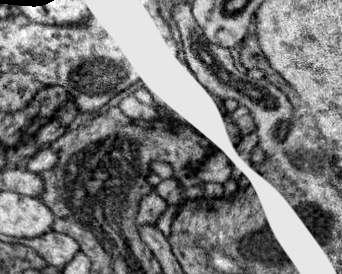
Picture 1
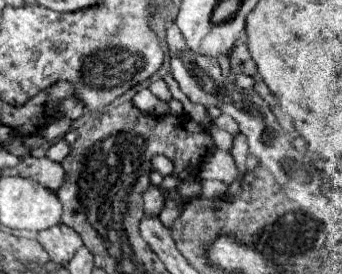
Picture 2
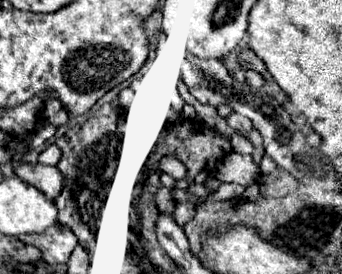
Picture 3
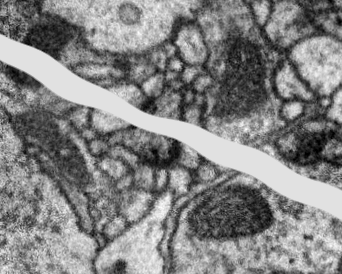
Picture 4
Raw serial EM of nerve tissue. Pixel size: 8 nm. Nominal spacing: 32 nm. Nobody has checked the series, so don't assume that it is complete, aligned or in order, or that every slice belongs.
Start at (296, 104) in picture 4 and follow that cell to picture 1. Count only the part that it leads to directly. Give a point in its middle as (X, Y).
(41, 162)

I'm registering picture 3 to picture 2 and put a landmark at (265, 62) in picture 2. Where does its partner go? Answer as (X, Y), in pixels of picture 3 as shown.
(272, 60)

